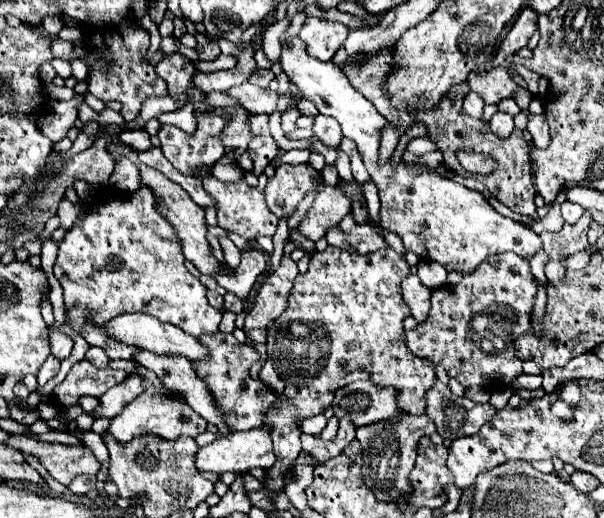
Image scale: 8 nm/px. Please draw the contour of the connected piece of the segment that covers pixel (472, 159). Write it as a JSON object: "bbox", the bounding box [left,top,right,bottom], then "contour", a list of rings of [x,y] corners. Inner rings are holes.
{"bbox":[458,151,494,175],"contour":[[[460,151],[458,159],[462,161],[460,165],[470,171],[470,173],[478,173],[478,175],[488,175],[494,169],[494,161],[490,157],[472,153],[472,151]]]}

